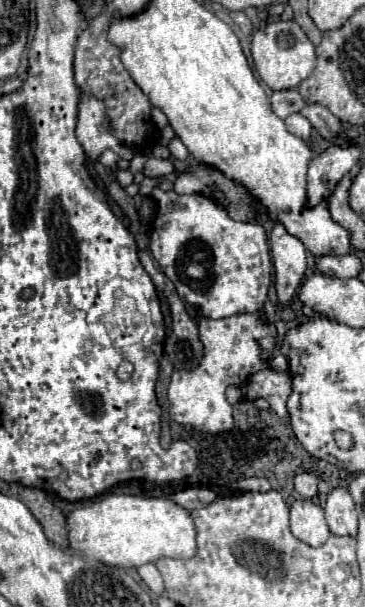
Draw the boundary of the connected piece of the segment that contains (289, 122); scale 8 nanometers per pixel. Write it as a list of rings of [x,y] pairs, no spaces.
[[[299,113],[289,115],[289,117],[285,119],[285,125],[287,125],[287,129],[289,129],[293,135],[301,137],[303,141],[309,141],[313,127],[311,127],[311,123],[309,123],[303,115],[299,115]]]

